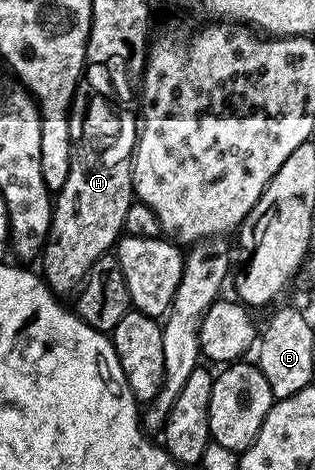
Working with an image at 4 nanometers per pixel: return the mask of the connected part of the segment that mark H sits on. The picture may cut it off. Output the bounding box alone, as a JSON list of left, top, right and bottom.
[41,105,137,295]

